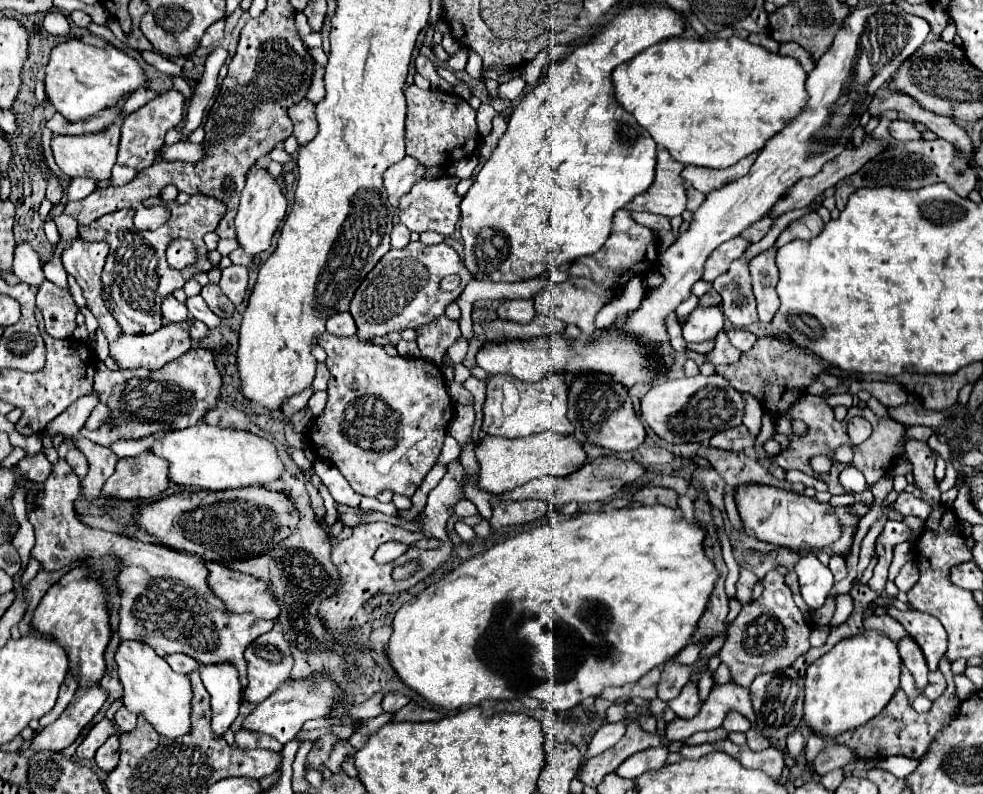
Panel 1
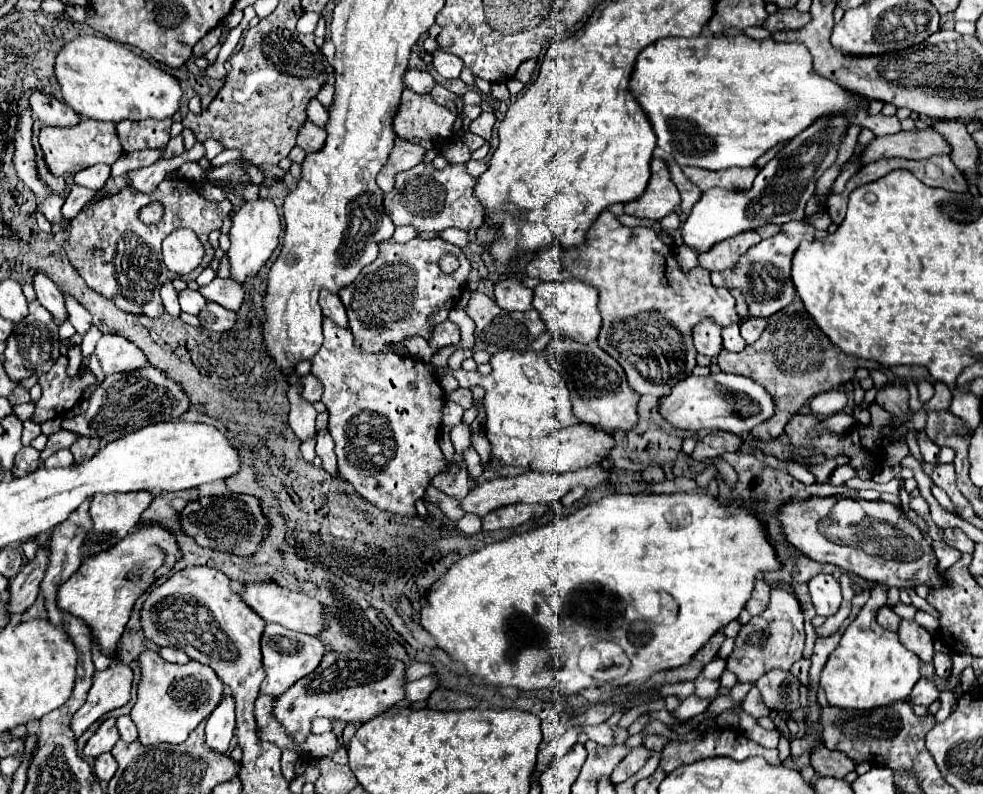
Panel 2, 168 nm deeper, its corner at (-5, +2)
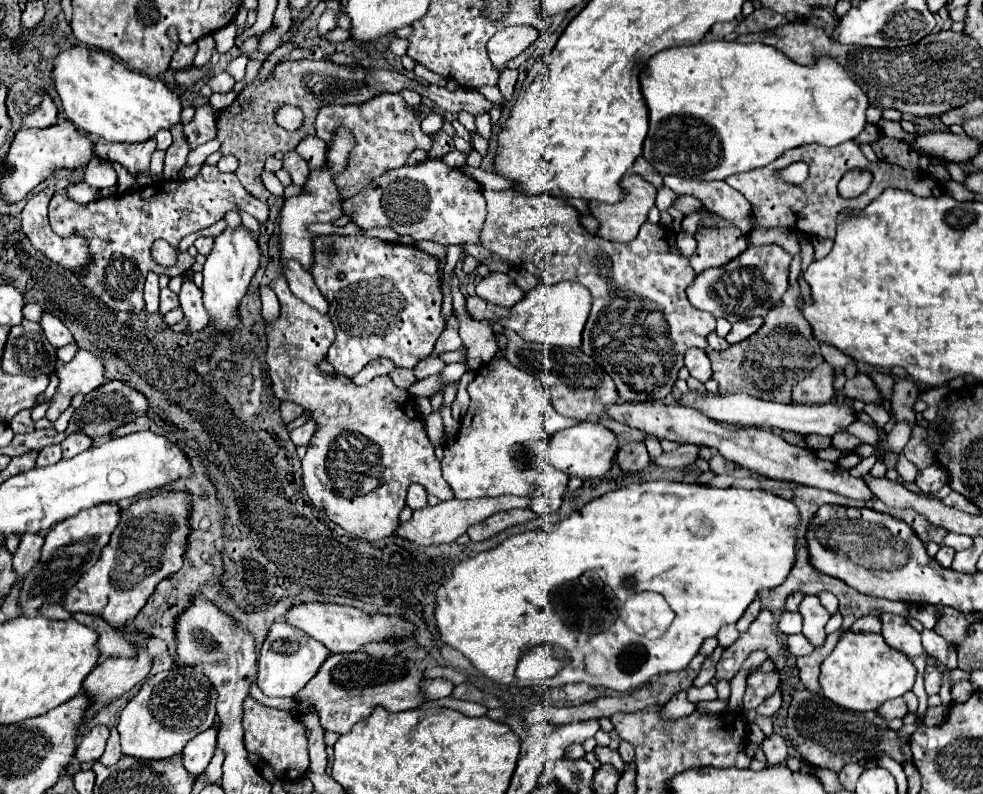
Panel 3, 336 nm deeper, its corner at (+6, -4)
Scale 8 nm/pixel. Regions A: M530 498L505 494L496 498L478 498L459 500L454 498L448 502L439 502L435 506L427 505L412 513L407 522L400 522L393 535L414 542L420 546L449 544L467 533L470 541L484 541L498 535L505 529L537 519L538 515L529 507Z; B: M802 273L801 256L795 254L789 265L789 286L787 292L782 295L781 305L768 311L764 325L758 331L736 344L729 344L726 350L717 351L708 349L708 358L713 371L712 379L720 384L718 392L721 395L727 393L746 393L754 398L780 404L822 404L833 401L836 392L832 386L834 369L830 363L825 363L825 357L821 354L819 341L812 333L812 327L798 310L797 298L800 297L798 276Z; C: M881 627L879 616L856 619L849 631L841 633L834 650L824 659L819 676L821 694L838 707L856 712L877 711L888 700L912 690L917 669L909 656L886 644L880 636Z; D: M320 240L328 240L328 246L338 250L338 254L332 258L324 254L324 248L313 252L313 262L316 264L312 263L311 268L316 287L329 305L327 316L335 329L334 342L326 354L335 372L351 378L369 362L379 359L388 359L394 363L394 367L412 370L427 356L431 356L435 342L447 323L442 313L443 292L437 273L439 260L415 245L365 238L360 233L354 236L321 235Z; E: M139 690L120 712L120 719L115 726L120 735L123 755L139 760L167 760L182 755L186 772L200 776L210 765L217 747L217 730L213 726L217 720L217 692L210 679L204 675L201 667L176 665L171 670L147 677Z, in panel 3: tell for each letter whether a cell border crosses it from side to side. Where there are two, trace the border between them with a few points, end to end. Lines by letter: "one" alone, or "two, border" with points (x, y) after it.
A: two, border (528, 507), (513, 507), (491, 513), (484, 519), (473, 523), (466, 530), (467, 532)
B: two, border (824, 363), (822, 362), (816, 366), (791, 388), (790, 392), (793, 402)
C: two, border (849, 631), (870, 632), (879, 636)
D: one
E: two, border (213, 726), (207, 727), (192, 737), (183, 746), (181, 754)

